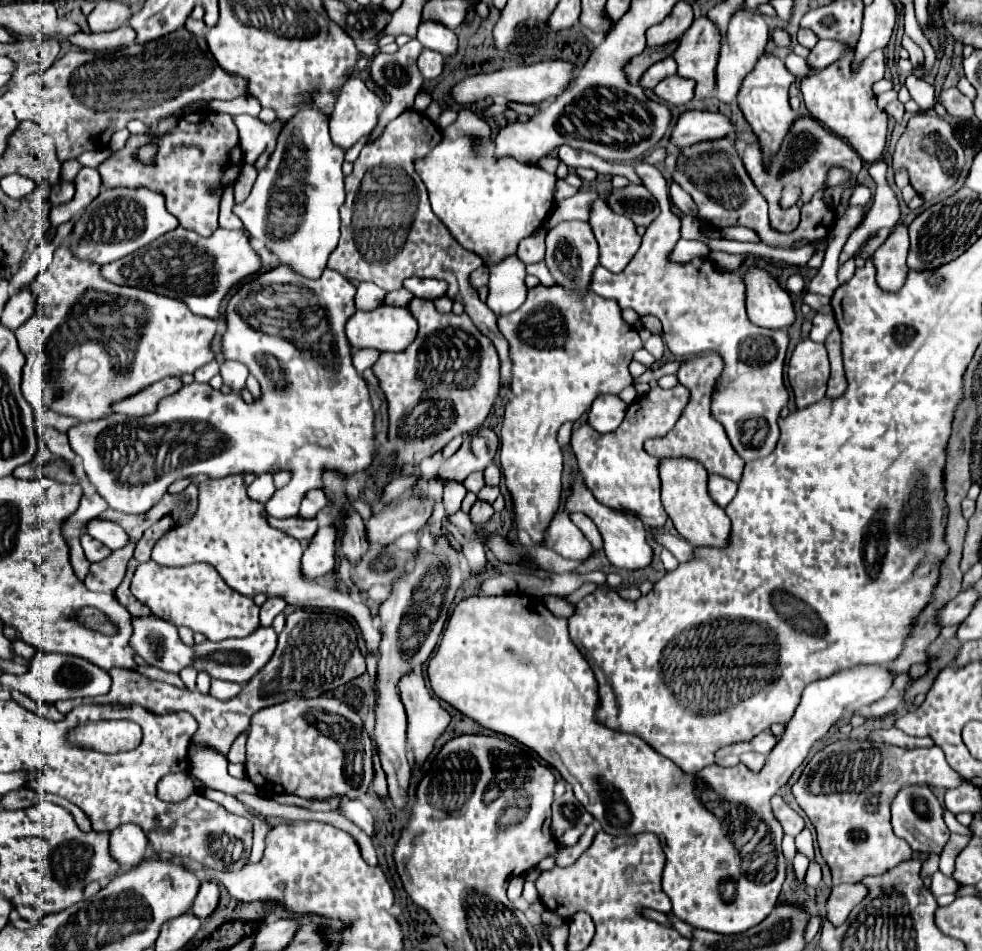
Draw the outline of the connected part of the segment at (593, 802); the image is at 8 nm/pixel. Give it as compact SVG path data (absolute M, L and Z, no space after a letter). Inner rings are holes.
M509 593L505 596L471 596L461 600L445 626L437 652L429 660L427 678L437 698L445 700L483 728L515 738L557 768L559 774L573 786L575 798L601 822L605 832L617 836L621 836L621 832L655 832L667 856L663 890L673 902L673 912L693 928L717 934L745 932L763 922L763 918L769 916L777 904L777 896L785 882L787 862L781 854L783 830L773 818L769 806L771 796L787 784L795 768L805 760L809 748L827 734L845 710L855 712L875 700L881 700L893 682L893 676L885 666L855 666L811 682L803 690L793 718L787 722L785 732L777 740L777 746L767 754L767 760L759 772L739 762L731 768L713 764L689 774L669 758L649 748L641 738L609 730L595 722L593 710L597 706L597 682L593 670L579 650L573 648L567 634L567 620L551 614L539 599ZM709 802L719 802L721 806L731 806L733 810L727 818L717 816L713 810L705 810ZM733 834L743 834L743 848L733 842Z

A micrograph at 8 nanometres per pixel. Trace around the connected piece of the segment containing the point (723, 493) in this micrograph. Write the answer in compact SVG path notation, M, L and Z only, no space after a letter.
M711 474L709 476L709 494L721 508L725 508L737 494L737 482L733 482L729 478L721 478L719 474Z

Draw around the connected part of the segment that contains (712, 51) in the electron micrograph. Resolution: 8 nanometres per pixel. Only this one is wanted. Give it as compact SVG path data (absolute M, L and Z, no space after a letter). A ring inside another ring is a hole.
M703 14L701 18L693 20L693 26L683 34L677 50L673 52L673 60L679 66L679 74L685 78L693 78L697 82L695 98L699 100L709 98L715 88L715 66L719 58L719 46L721 46L721 32L717 30L717 26L713 26L713 22L709 22L709 16Z

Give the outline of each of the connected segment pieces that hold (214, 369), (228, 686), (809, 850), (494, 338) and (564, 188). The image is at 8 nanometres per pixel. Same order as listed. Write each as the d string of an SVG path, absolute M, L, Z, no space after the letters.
M211 362L211 364L205 364L205 366L197 368L193 376L195 376L197 382L209 382L217 372L219 372L219 364L217 362Z
M213 680L211 682L211 696L219 700L231 700L241 692L241 686L235 682L225 682L225 680Z
M805 828L801 834L797 834L795 838L795 846L797 846L797 852L807 856L809 862L815 862L815 850L813 850L813 838L811 838L811 832Z
M405 110L405 114L399 114L399 118L387 124L379 140L375 140L371 146L363 146L357 162L353 164L353 172L349 174L349 178L345 178L347 200L341 206L341 238L339 238L339 246L329 256L327 266L331 270L337 270L343 276L351 276L349 278L351 282L361 282L361 280L373 282L387 292L399 290L403 280L411 276L437 278L437 280L447 282L449 286L447 298L461 302L465 306L465 312L469 314L469 318L473 318L473 324L495 344L499 358L503 362L509 362L509 346L497 328L497 316L493 314L493 310L489 310L489 306L485 306L479 300L477 290L473 290L469 282L471 272L477 270L477 266L481 266L483 260L479 254L465 250L449 234L445 224L433 214L429 200L425 196L425 186L413 168L415 158L425 158L431 152L431 148L439 144L439 140L441 140L441 132L435 122L431 122L425 114L417 110Z
M558 180L555 186L554 200L555 201L563 200L565 198L575 195L577 192L578 192L577 188L567 184L563 180Z

